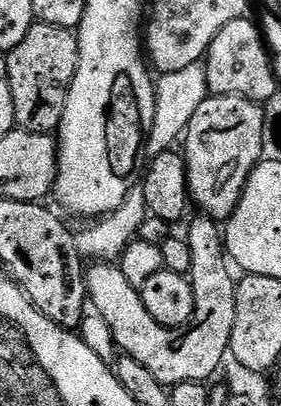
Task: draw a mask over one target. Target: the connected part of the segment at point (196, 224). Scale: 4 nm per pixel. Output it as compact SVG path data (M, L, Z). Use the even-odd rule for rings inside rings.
M206 216L192 217L186 223L187 243L191 253L191 287L193 288L193 316L183 326L162 326L145 312L145 304L141 300L138 289L125 280L125 276L119 271L118 265L111 262L96 261L88 265L85 270L87 283L87 297L89 306L112 332L116 347L122 353L133 356L133 360L145 364L149 368L149 373L156 378L165 388L183 384L185 382L208 381L207 377L218 368L223 362L223 357L228 357L231 348L231 333L233 332L233 320L235 319L235 283L236 279L231 278L232 267L225 253L225 238L221 233L221 226L216 219Z

